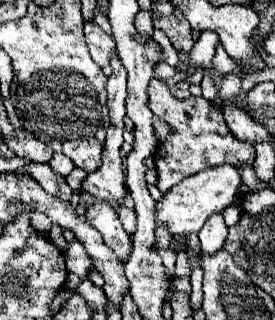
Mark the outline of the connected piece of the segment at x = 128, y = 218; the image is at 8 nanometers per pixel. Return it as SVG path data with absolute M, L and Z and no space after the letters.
M123 204L117 208L117 212L119 212L119 218L121 218L123 228L125 228L129 234L133 234L133 232L135 232L135 212L127 210Z

